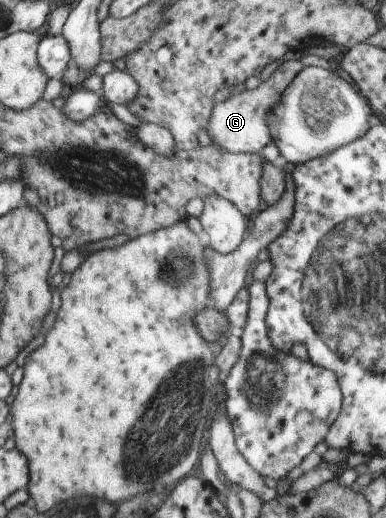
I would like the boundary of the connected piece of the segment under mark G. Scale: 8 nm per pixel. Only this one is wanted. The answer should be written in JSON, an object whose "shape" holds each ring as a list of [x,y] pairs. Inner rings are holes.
{"shape":[[[305,55],[295,61],[284,62],[255,89],[242,89],[239,92],[236,90],[223,103],[214,103],[213,114],[211,114],[207,128],[213,143],[219,149],[229,151],[229,153],[261,153],[263,148],[271,142],[269,127],[267,127],[267,113],[281,101],[281,95],[289,88],[294,77],[309,66],[327,70],[331,68],[327,59]]]}

